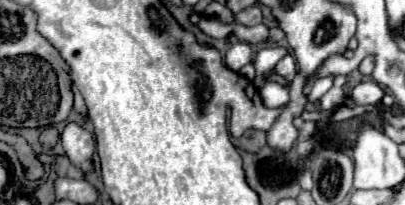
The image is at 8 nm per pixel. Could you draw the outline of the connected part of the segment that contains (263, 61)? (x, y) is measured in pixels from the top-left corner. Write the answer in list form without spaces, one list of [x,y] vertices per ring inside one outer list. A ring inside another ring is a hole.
[[[275,46],[275,48],[263,48],[255,54],[255,60],[253,60],[253,66],[255,66],[255,78],[253,78],[253,84],[257,88],[263,88],[265,82],[277,82],[281,86],[287,86],[287,80],[279,74],[275,74],[275,66],[281,58],[285,58],[289,52],[287,48],[283,46]]]

